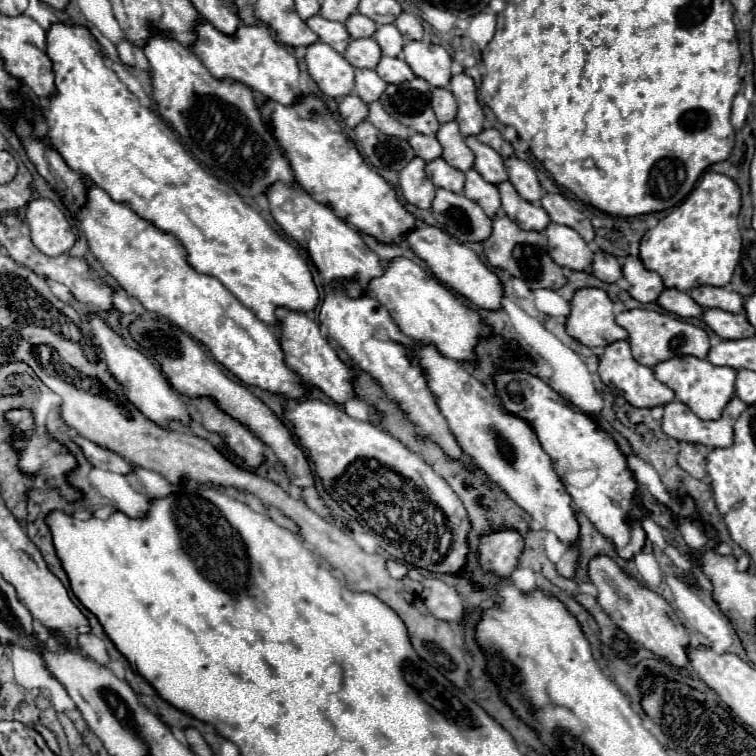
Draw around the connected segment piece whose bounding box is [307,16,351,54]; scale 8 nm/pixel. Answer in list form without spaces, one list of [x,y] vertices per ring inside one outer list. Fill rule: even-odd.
[[[313,16],[313,18],[307,20],[307,26],[319,36],[321,42],[329,44],[339,54],[351,42],[351,36],[349,36],[349,32],[345,30],[345,26],[341,22],[331,22],[331,20],[325,20],[323,16]]]

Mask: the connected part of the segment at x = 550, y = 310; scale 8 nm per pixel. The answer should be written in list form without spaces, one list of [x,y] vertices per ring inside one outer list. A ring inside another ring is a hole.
[[[535,290],[535,306],[539,312],[547,314],[547,316],[567,316],[571,312],[571,300],[561,298],[555,290]]]

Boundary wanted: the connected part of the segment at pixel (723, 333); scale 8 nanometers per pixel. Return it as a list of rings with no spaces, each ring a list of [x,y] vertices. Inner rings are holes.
[[[705,308],[701,320],[723,340],[739,340],[755,336],[755,328],[751,328],[743,312],[733,314],[719,308]]]

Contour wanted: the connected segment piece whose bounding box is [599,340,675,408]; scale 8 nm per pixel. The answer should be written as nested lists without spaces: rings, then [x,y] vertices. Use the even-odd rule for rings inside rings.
[[[619,340],[613,342],[609,346],[605,346],[605,352],[599,356],[599,376],[603,380],[603,384],[611,384],[617,390],[621,390],[621,394],[625,396],[625,400],[637,408],[653,408],[653,406],[663,406],[667,402],[671,402],[675,398],[675,392],[665,386],[663,382],[659,382],[653,376],[653,370],[635,362],[635,358],[631,356],[629,344],[627,340]]]

